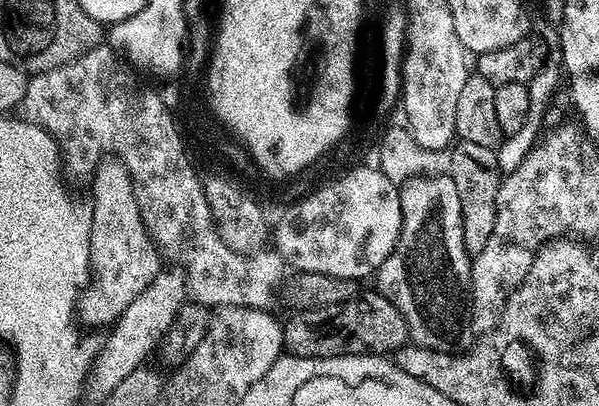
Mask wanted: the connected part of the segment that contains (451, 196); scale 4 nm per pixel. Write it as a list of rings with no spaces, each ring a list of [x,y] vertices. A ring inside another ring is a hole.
[[[452,173],[421,174],[418,178],[404,179],[400,187],[401,195],[401,231],[393,251],[383,260],[375,272],[376,289],[384,298],[391,300],[395,308],[407,320],[414,335],[430,330],[433,334],[442,334],[445,338],[461,338],[469,330],[469,268],[471,256],[463,244],[463,212],[459,208],[459,188]]]

